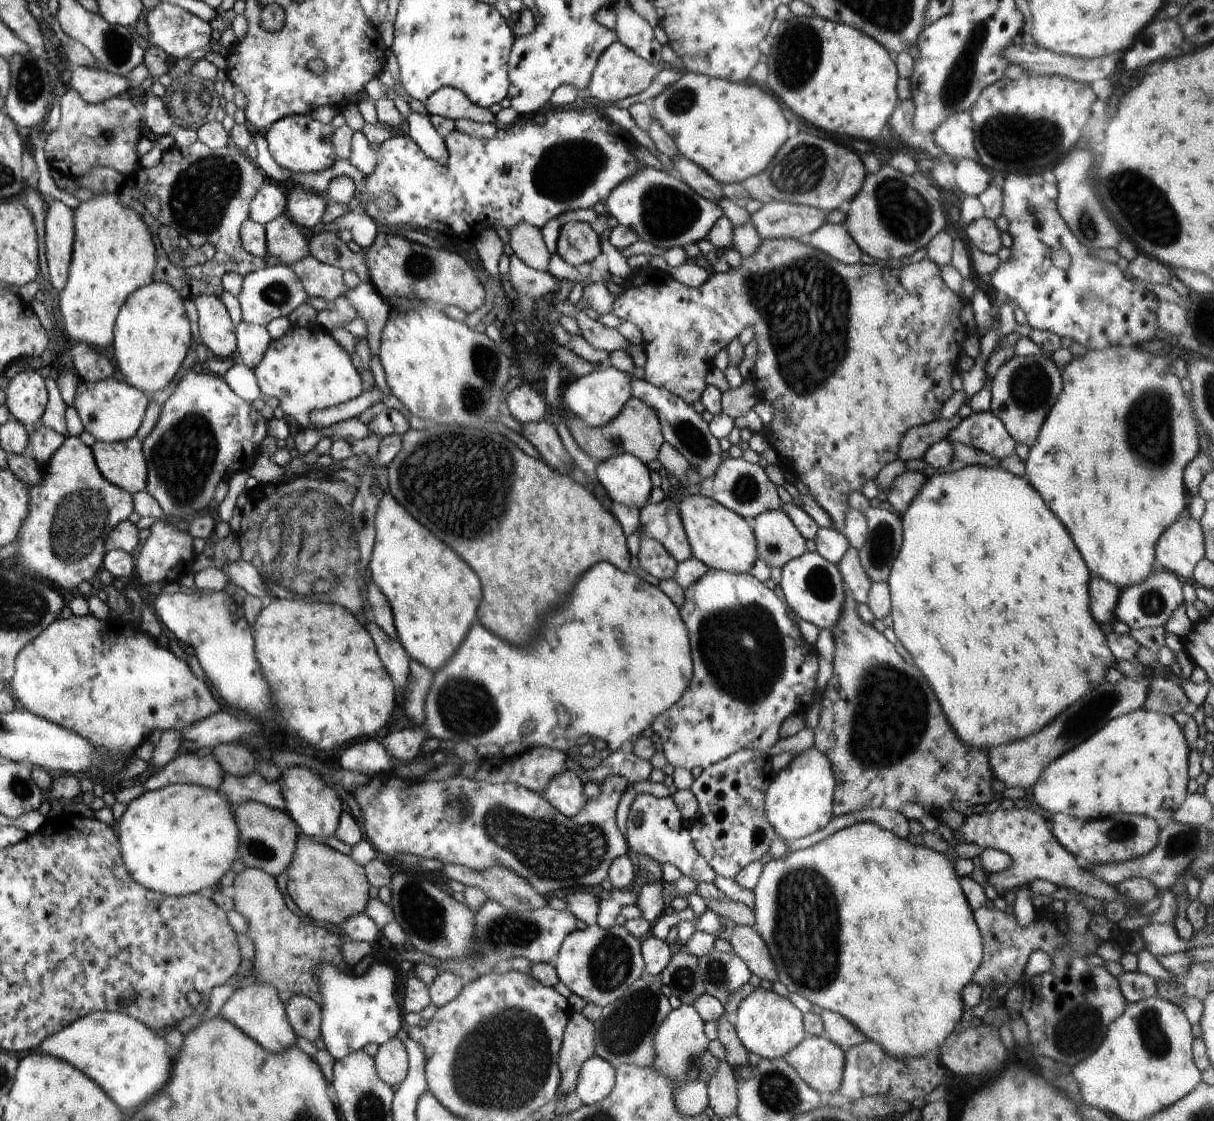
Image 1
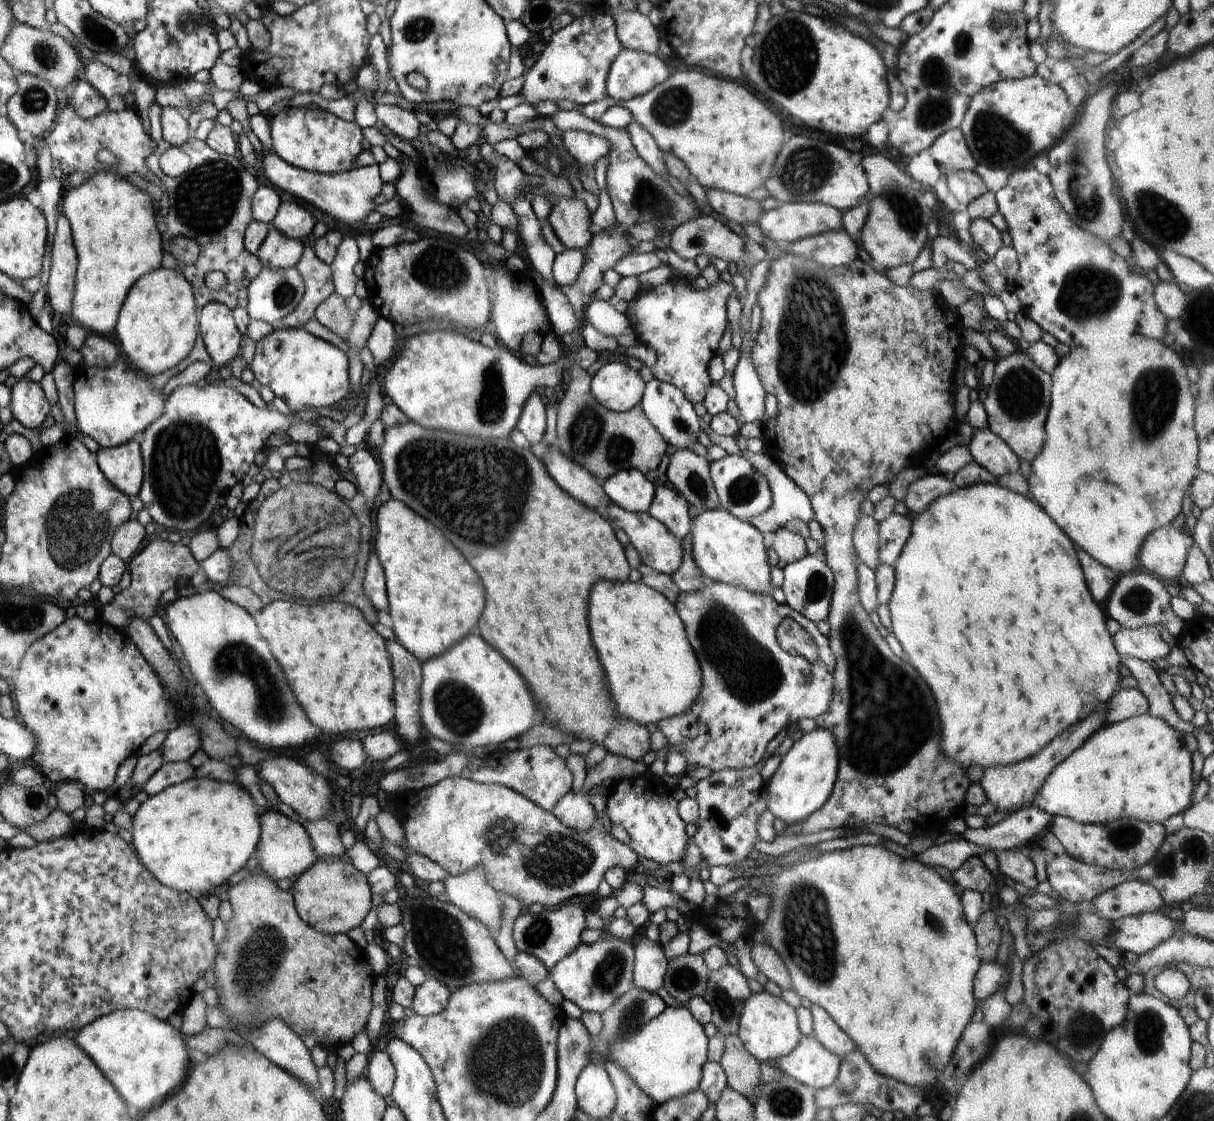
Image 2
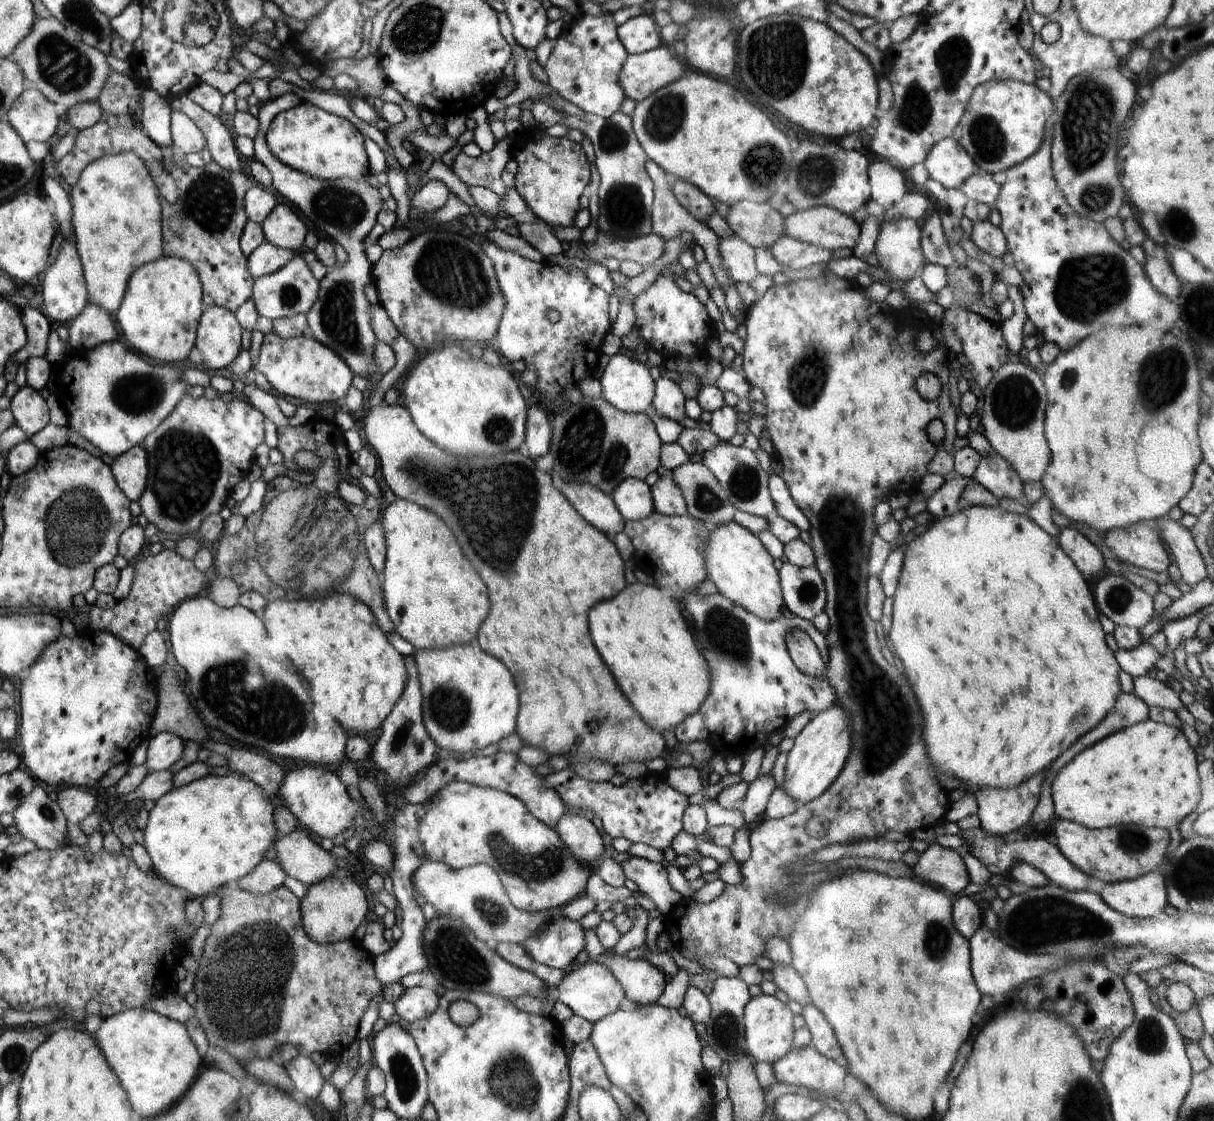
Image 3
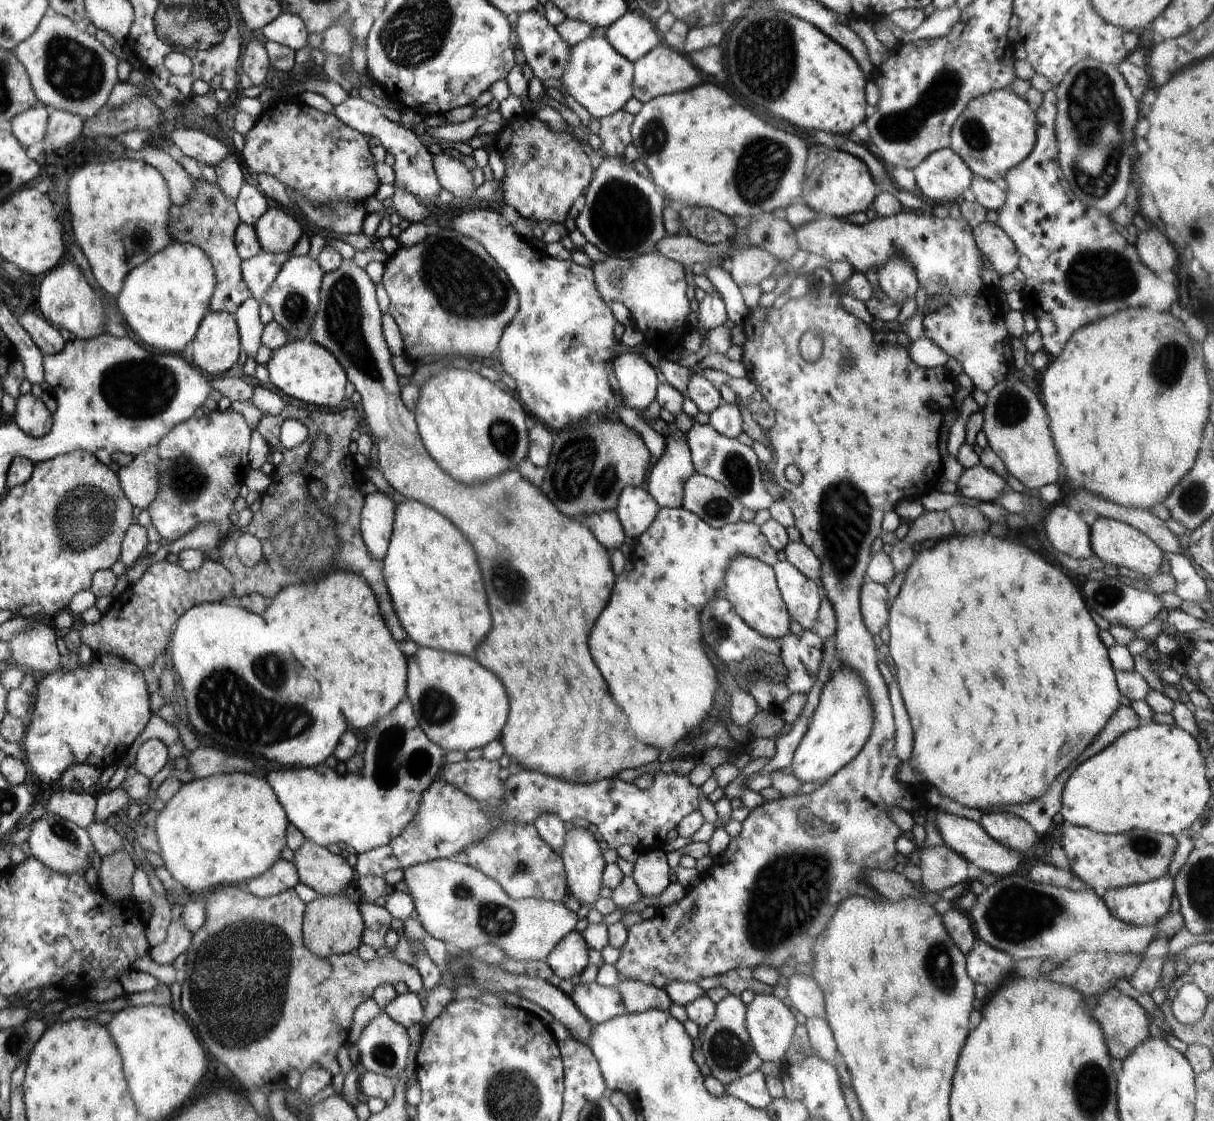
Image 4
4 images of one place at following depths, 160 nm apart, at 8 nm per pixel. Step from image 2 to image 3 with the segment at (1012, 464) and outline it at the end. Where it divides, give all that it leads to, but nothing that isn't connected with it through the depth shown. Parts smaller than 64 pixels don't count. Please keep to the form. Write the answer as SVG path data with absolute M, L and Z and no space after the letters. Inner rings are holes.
M991 450L989 456L981 456L973 478L998 500L1010 498L1020 503L1024 502L1023 482L1009 466L1009 462L994 450Z

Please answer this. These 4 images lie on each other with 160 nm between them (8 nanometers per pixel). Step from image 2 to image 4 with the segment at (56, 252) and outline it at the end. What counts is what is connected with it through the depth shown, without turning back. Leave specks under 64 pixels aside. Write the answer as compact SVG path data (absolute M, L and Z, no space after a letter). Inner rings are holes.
M70 261L50 270L38 288L38 308L41 316L58 330L66 328L77 339L90 340L104 335L106 310L98 294L88 284L82 269Z

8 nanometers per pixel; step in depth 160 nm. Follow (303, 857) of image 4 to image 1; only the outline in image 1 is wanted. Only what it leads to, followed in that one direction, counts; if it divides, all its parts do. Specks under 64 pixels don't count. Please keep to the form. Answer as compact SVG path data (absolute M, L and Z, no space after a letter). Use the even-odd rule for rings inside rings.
M218 790L218 794L232 808L236 828L238 828L238 858L244 865L262 870L274 878L285 872L295 855L300 832L294 826L291 816L287 815L287 812L268 808L268 806L252 800L246 800L244 804L234 804L222 790Z

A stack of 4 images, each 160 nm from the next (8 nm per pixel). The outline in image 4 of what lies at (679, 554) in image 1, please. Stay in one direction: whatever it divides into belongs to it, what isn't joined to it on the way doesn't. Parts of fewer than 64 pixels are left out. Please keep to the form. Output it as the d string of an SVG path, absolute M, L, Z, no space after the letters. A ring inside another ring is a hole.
M675 422L669 424L668 430L670 432L665 435L666 448L664 448L662 456L658 458L658 462L654 464L652 471L648 472L647 492L654 498L659 509L683 507L684 484L686 484L686 480L690 479L690 476L695 474L685 434L680 431Z

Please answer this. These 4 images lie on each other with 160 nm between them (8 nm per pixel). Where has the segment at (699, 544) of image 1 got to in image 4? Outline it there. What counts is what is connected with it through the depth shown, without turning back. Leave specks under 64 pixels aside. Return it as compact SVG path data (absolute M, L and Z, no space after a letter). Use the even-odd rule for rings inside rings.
M736 556L724 572L724 592L736 613L750 628L766 638L782 638L788 634L791 617L780 595L774 568L752 556Z

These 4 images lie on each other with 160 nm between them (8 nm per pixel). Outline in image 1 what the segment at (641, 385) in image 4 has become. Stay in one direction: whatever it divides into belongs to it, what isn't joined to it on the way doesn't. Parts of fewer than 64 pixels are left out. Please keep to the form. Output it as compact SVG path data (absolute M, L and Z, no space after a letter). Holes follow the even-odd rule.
M613 367L600 372L593 371L592 374L577 378L568 386L564 392L564 404L572 414L576 414L576 417L590 428L602 428L604 424L612 422L616 416L619 416L626 402L633 397L630 380L631 376Z

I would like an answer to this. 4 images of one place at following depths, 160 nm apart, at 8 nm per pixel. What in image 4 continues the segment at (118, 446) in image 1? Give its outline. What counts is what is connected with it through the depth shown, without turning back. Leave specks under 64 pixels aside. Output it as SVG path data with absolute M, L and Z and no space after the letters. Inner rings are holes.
M153 448L134 456L128 465L118 470L117 476L122 491L133 508L143 511L156 499L158 462L158 454Z

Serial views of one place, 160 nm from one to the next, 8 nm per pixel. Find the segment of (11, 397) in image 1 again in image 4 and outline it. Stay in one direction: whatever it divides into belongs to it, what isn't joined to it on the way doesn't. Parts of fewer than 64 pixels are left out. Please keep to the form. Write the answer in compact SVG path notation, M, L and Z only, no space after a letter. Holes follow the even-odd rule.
M31 393L16 398L12 420L24 434L35 438L48 435L54 424L53 414L40 398Z

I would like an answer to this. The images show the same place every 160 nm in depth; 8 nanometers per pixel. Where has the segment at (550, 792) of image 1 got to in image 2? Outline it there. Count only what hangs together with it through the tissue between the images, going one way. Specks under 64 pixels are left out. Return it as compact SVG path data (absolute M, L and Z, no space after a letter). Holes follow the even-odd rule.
M570 790L559 799L551 813L568 828L585 833L594 828L598 821L589 800L590 798L583 796L581 792L574 794Z

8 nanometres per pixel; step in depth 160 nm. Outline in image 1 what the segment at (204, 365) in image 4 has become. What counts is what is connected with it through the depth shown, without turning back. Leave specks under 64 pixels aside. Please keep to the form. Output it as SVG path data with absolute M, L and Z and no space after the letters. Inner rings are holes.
M200 294L193 300L198 310L200 337L215 358L235 357L237 338L226 306L214 294Z

